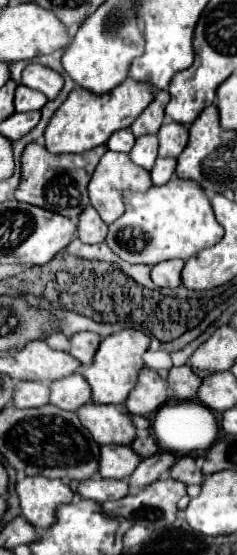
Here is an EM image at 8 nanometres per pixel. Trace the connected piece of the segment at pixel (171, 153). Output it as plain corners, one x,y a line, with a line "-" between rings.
166,121
160,131
160,157
178,157
188,143
188,129
176,121

